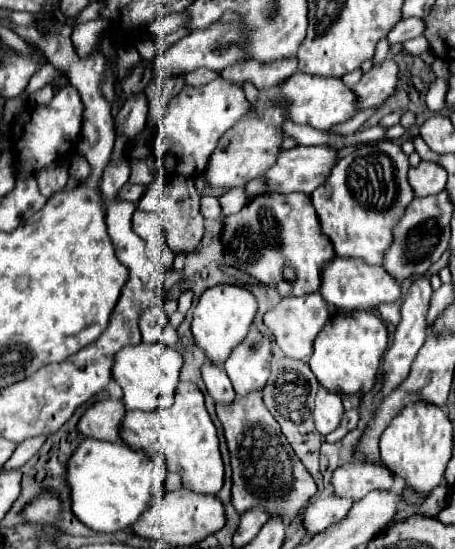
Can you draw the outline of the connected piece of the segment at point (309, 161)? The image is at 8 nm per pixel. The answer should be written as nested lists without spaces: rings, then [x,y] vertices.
[[[297,145],[281,151],[277,163],[267,169],[269,187],[267,191],[293,193],[301,191],[311,195],[319,185],[325,183],[327,175],[337,163],[337,151],[329,145]]]

